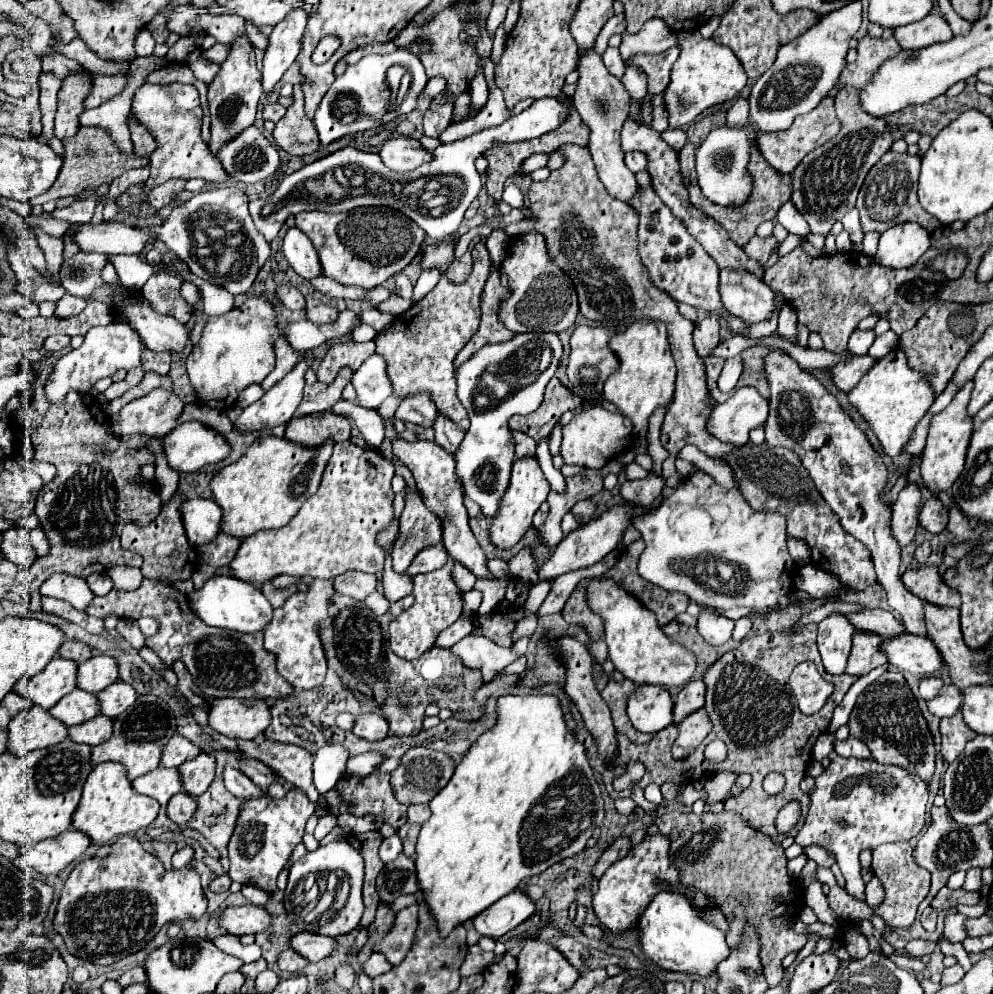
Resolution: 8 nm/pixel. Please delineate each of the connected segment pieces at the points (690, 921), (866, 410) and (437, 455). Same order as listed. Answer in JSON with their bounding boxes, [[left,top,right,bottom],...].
[[638,891,728,977],[848,349,936,457],[382,419,492,577]]

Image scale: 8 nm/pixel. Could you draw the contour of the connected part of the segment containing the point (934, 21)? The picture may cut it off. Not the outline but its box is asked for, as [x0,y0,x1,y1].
[894,15,952,51]

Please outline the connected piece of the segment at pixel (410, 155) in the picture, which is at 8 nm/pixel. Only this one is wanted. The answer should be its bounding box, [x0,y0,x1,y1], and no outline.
[380,137,432,173]

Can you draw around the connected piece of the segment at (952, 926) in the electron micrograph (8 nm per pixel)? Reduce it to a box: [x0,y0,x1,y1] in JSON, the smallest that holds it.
[944,913,966,941]

